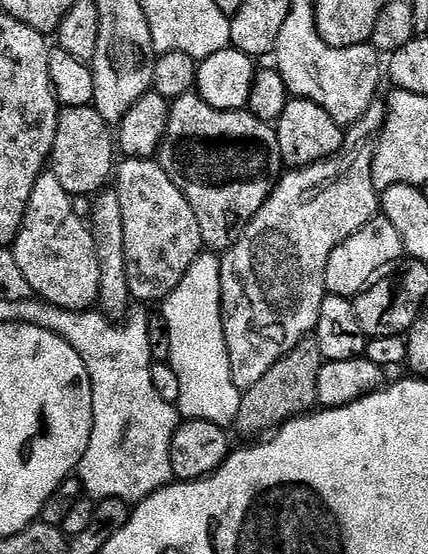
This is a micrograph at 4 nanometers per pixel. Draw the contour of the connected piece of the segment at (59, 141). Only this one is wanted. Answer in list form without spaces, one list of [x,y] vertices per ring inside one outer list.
[[[94,106],[63,108],[57,122],[57,138],[49,161],[49,170],[65,186],[68,194],[94,197],[103,191],[117,168],[117,140],[112,125]]]

